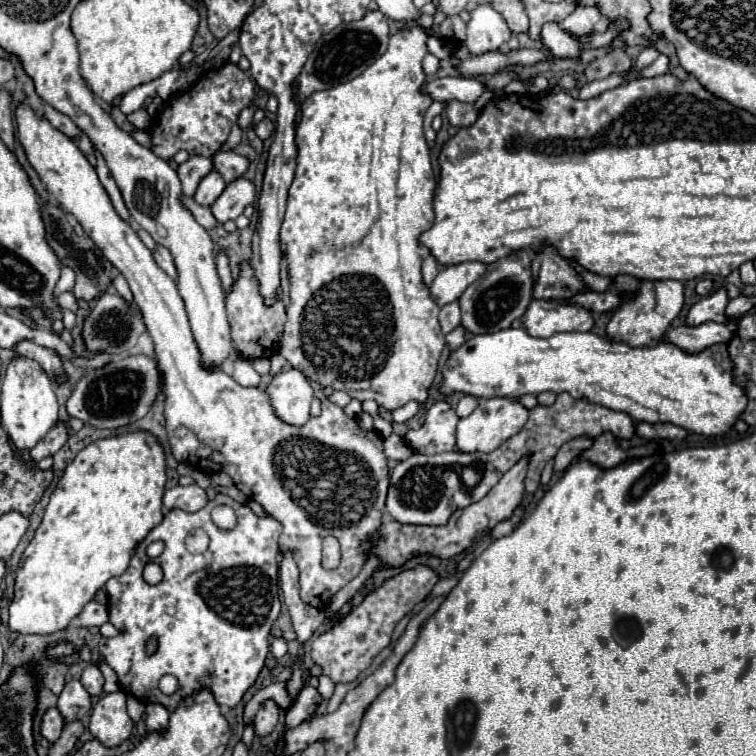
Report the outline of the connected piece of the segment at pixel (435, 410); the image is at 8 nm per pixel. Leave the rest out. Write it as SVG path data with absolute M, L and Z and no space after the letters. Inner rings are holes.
M439 401L429 407L425 423L417 431L407 433L407 443L425 455L453 451L455 449L455 425L459 417L447 401Z

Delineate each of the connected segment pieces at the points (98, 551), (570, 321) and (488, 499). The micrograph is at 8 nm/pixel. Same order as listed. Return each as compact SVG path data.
M129 431L117 437L97 439L87 445L63 471L43 521L25 549L23 567L15 575L15 599L9 605L9 629L19 633L55 633L69 625L93 595L111 579L121 575L133 549L163 519L163 493L167 483L165 449L149 431Z
M533 299L521 317L523 329L533 337L551 337L561 331L589 331L593 317L579 305Z
M521 459L515 467L511 467L501 481L477 503L455 511L449 519L449 523L445 527L427 527L427 525L403 525L397 521L389 521L383 523L379 527L379 531L371 537L367 537L369 549L365 553L365 557L375 555L379 561L377 569L399 569L403 567L409 557L417 555L433 555L439 559L453 559L455 555L463 553L467 547L471 547L475 541L479 541L481 533L489 533L497 523L509 519L513 515L513 511L519 507L521 499L523 499L523 479L525 479L525 471L527 471L527 459Z

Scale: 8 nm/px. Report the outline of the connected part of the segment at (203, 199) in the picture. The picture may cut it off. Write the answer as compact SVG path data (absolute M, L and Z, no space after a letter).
M211 171L209 175L205 175L195 191L195 201L201 205L211 205L225 189L225 181L217 171Z

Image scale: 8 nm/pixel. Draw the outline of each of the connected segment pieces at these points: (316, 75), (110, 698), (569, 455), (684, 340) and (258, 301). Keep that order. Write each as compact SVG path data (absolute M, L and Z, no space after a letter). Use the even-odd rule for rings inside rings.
M367 11L367 15L361 21L351 21L335 27L331 33L323 35L317 41L317 47L313 49L301 75L297 77L299 101L305 101L315 91L331 89L339 85L339 81L345 83L349 79L355 79L357 75L361 75L361 71L365 71L365 67L369 67L369 63L373 63L387 51L387 43L389 43L389 27L387 17L381 11Z
M123 691L101 695L91 711L89 731L105 747L117 747L121 741L129 739L131 735L133 721L127 715L125 699L127 697Z
M577 437L577 439L565 443L565 445L557 451L557 455L555 455L553 471L555 471L555 473L563 473L563 471L573 463L573 459L575 459L581 451L585 451L585 449L591 447L591 443L593 443L593 441L591 441L591 439L585 439L585 437Z
M729 321L729 323L701 323L697 327L689 327L689 325L681 325L675 329L669 329L663 337L663 341L673 343L675 347L683 349L685 353L701 353L703 349L715 345L715 343L727 343L733 333L737 329L737 321Z
M249 265L241 267L241 279L235 281L233 291L227 295L227 313L231 323L231 335L233 335L233 347L241 351L245 357L269 357L273 351L279 349L283 325L285 325L285 309L281 305L281 299L273 307L263 305L263 297L257 291L257 279L253 275L253 269ZM273 335L273 343L267 345L267 337Z

